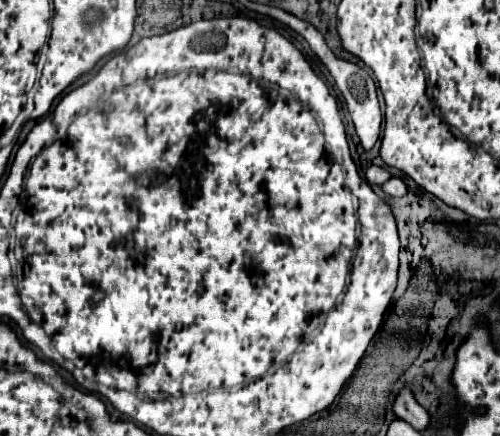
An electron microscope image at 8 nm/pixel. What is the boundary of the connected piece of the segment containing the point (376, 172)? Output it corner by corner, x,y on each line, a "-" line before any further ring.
369,166
365,176
367,176
367,180
371,184
383,184
383,182
387,182
391,178
391,174
385,168
381,168
381,166

